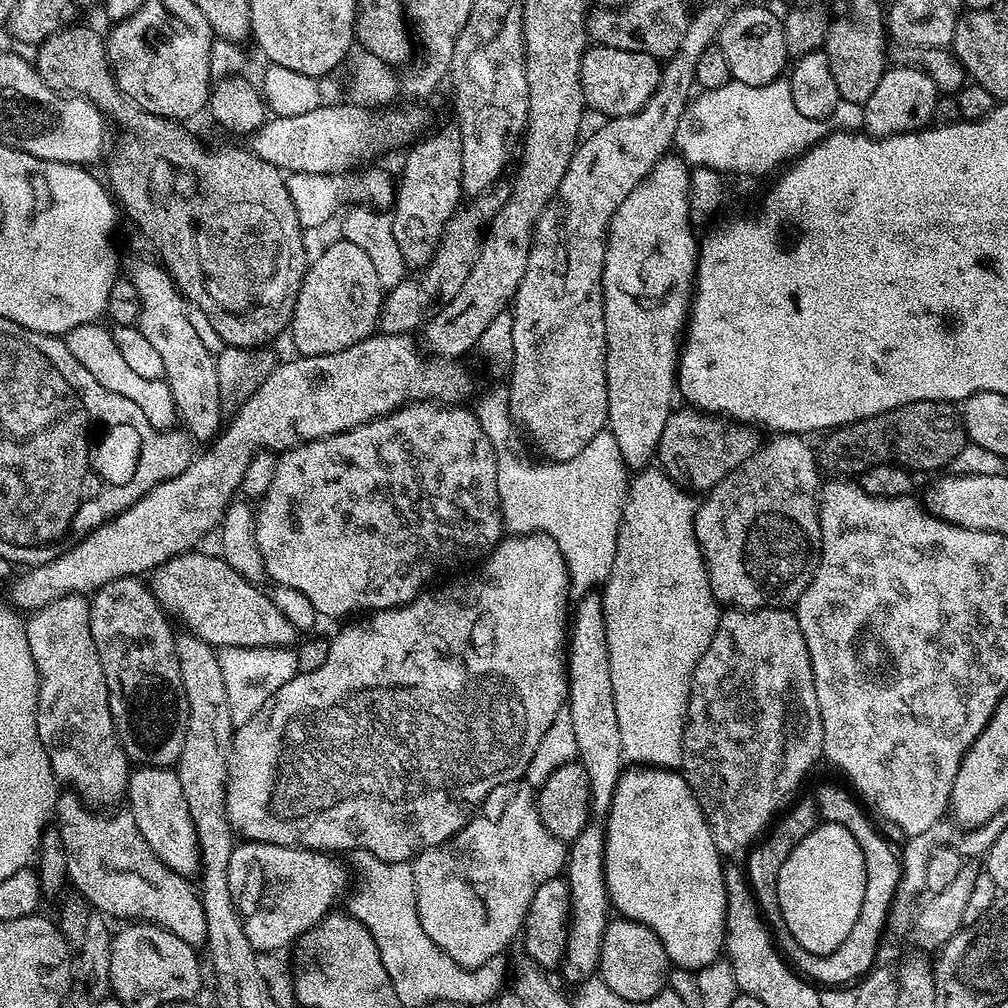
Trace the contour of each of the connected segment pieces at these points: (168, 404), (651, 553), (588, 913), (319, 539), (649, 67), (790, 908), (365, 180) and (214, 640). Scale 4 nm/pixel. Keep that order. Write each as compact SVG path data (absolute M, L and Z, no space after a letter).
M100 322L83 324L67 332L66 343L70 354L74 354L74 358L78 358L78 362L82 362L82 366L86 366L86 370L90 370L90 374L94 374L94 378L98 378L98 382L106 386L106 390L114 390L114 394L122 394L130 398L130 402L135 402L142 409L142 414L146 414L146 422L150 422L150 426L161 430L171 429L175 425L172 423L177 423L178 413L170 394L170 386L165 379L141 378L126 363L126 358L122 358L111 331L107 327L104 329L102 325Z
M649 466L637 471L631 477L626 493L624 513L620 519L618 542L614 554L614 566L610 570L608 579L602 585L606 642L610 650L610 682L614 686L614 710L618 710L618 731L622 733L624 759L632 766L651 766L673 770L681 767L684 759L684 723L688 720L688 699L690 698L694 666L698 666L698 658L702 658L702 654L706 654L706 646L710 646L710 638L714 638L722 615L722 606L716 601L710 590L708 567L704 564L704 555L698 546L698 538L694 530L697 507L697 497L689 489L682 488L672 481L659 467Z
M590 822L584 827L582 834L578 834L578 838L571 841L568 848L566 879L572 902L572 918L568 926L568 941L564 951L562 969L564 968L565 978L573 980L573 982L586 980L597 971L600 962L600 951L602 950L602 934L606 930L610 919L610 901L608 899L606 878L604 877L604 829L605 825L603 823Z
M413 402L368 424L359 424L324 440L306 440L287 452L279 453L274 482L270 482L270 490L266 490L266 494L259 497L258 507L255 509L256 541L264 559L267 579L272 579L273 585L290 586L290 590L306 594L306 598L310 598L311 604L314 605L317 617L348 616L351 612L368 614L408 604L433 583L431 580L435 578L436 572L444 572L447 568L462 563L464 559L479 561L487 556L500 543L506 532L498 498L496 451L490 438L486 438L486 430L482 430L475 411L471 407L464 407L468 406Z
M592 46L587 49L580 63L580 81L584 103L589 109L601 112L601 117L611 118L634 114L646 106L660 81L661 61L650 54L627 52L617 48Z
M817 824L778 870L778 906L786 929L795 941L811 954L826 955L836 951L849 937L861 913L865 897L866 865L854 835L840 825Z
M370 168L360 174L354 173L289 172L285 175L287 193L290 194L291 201L294 203L295 214L298 216L301 229L310 232L328 223L335 214L338 204L346 206L352 203L384 210L395 201L395 185L388 173L380 168Z
M200 551L184 552L152 569L150 587L165 613L173 617L180 616L181 622L188 627L185 629L191 635L198 637L199 640L205 640L217 649L286 648L297 643L297 628L290 622L290 618L286 618L286 614L282 614L282 610L278 610L278 606L274 606L272 597L267 591L263 592L262 589L256 588L260 586L238 574L238 570L231 568L219 555L207 556Z

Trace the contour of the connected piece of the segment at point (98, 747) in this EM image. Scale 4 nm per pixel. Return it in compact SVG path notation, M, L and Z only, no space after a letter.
M73 594L50 602L27 617L30 654L34 654L36 669L40 675L40 693L36 707L38 738L50 758L57 781L75 792L85 805L116 806L125 799L128 790L130 761L122 750L107 696L106 677L102 662L90 634L90 610L83 595Z

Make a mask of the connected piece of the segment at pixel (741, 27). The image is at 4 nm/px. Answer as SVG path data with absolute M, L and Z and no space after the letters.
M756 4L749 8L740 6L728 13L718 37L718 47L726 54L726 62L730 62L732 80L746 86L764 86L781 79L790 64L783 19Z

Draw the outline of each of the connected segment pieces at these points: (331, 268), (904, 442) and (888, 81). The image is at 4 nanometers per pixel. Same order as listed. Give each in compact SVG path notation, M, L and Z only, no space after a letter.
M336 238L329 248L315 253L296 295L290 325L296 352L301 356L330 355L362 342L377 331L384 298L370 254L354 242Z
M910 402L877 416L831 429L818 444L818 460L832 474L844 474L847 468L863 470L875 464L902 464L913 473L936 472L951 465L969 443L961 409L955 403Z
M904 64L901 68L885 67L882 82L874 89L874 94L862 105L864 112L863 131L877 138L897 136L903 132L919 132L929 127L936 114L938 89L934 78L923 68Z

